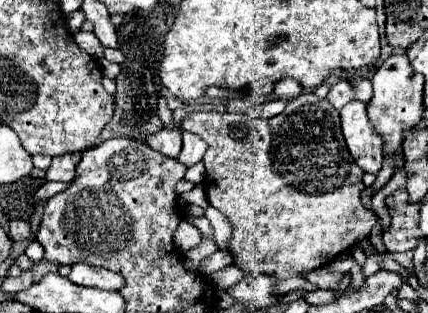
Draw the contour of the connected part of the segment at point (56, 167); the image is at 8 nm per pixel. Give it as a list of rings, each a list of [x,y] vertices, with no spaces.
[[[65,154],[65,156],[55,156],[45,180],[53,180],[53,182],[71,182],[75,176],[75,156]]]

